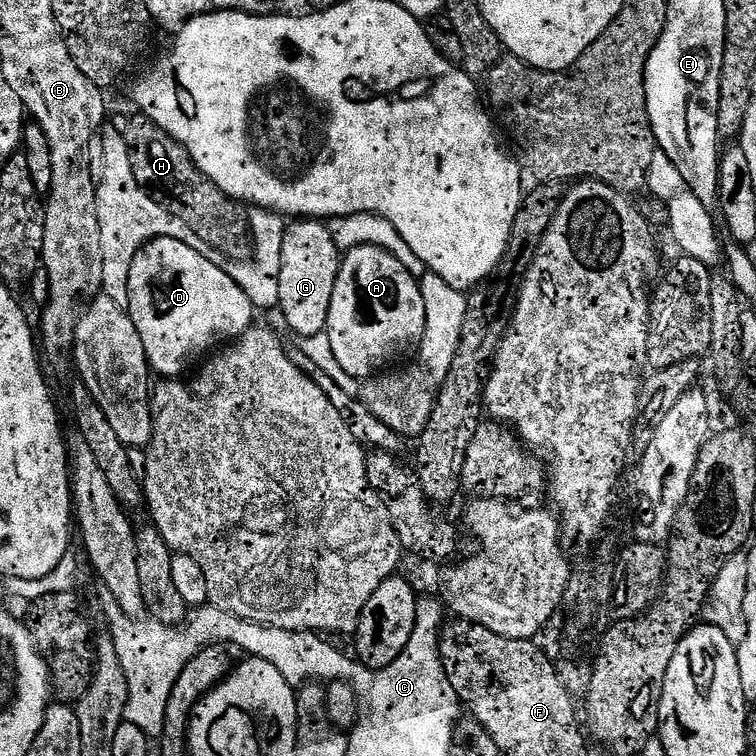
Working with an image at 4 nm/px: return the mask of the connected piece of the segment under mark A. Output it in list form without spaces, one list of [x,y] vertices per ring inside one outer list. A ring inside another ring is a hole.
[[[360,246],[351,248],[350,251],[343,253],[340,261],[340,269],[338,270],[338,282],[334,282],[334,298],[330,298],[330,314],[328,315],[327,335],[332,335],[328,340],[328,348],[332,351],[332,356],[336,359],[336,364],[348,376],[353,376],[357,382],[363,382],[379,373],[381,370],[389,367],[388,360],[392,360],[395,356],[400,356],[408,347],[419,345],[422,334],[426,330],[426,302],[422,302],[422,290],[417,277],[410,274],[410,270],[406,270],[406,266],[402,266],[402,262],[398,262],[398,258],[394,258],[394,254],[390,254],[386,250],[382,250],[378,246]]]

